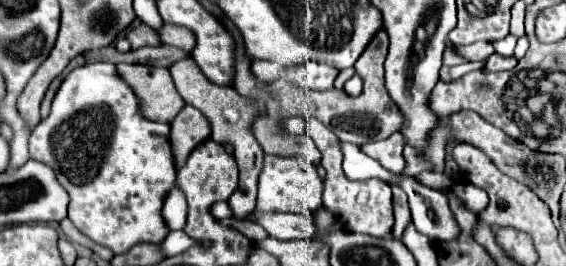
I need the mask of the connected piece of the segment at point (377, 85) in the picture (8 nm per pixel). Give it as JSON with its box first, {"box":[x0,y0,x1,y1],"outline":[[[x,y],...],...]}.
{"box":[291,30,403,146],"outline":[[[379,30],[375,38],[369,42],[365,52],[359,56],[355,62],[355,72],[365,78],[363,92],[353,98],[345,90],[325,90],[325,92],[315,92],[315,90],[297,90],[297,108],[291,110],[301,116],[315,116],[319,118],[327,128],[331,128],[341,142],[353,142],[355,146],[363,146],[365,142],[373,140],[385,140],[393,132],[397,132],[403,124],[403,114],[399,108],[391,102],[385,86],[383,86],[383,62],[387,56],[387,46],[389,46],[389,36],[385,30]]]}

